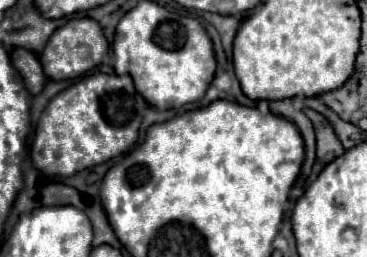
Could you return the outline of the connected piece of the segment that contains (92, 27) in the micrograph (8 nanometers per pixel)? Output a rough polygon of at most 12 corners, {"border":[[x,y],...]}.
{"border":[[70,19],[40,55],[52,81],[80,79],[108,51],[98,21]]}

